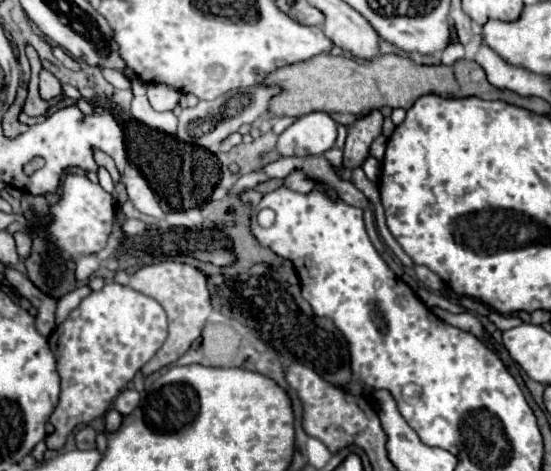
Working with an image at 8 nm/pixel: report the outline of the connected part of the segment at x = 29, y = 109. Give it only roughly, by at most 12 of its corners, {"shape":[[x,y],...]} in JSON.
{"shape":[[32,69],[24,113],[28,117],[40,117],[50,105],[60,101],[44,101],[38,95],[38,77]]}

